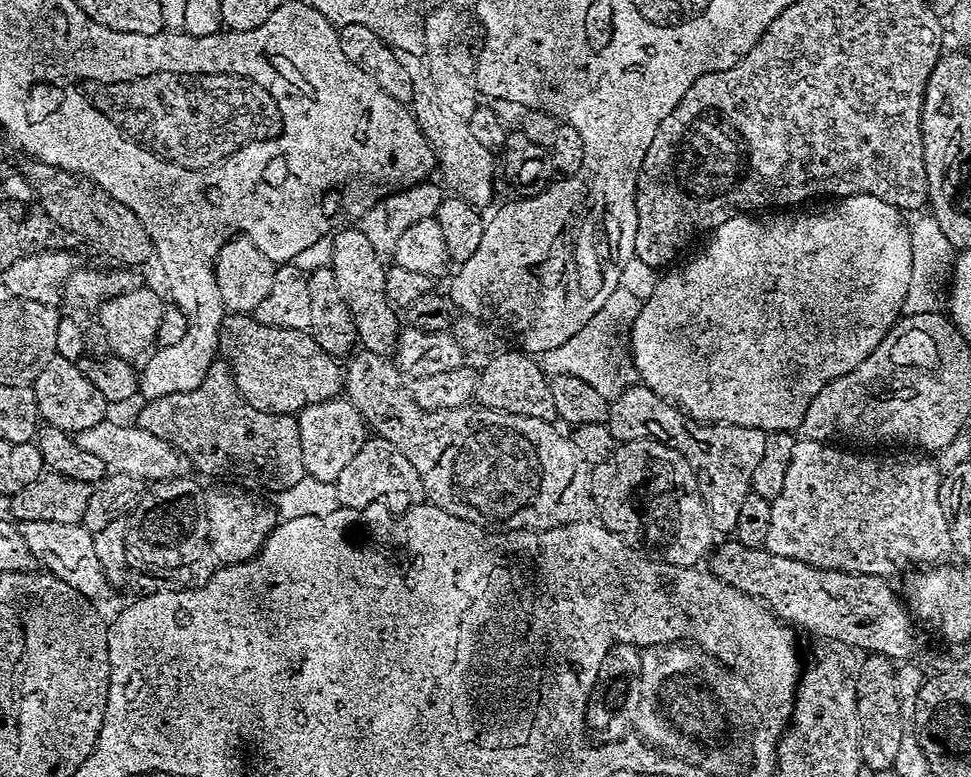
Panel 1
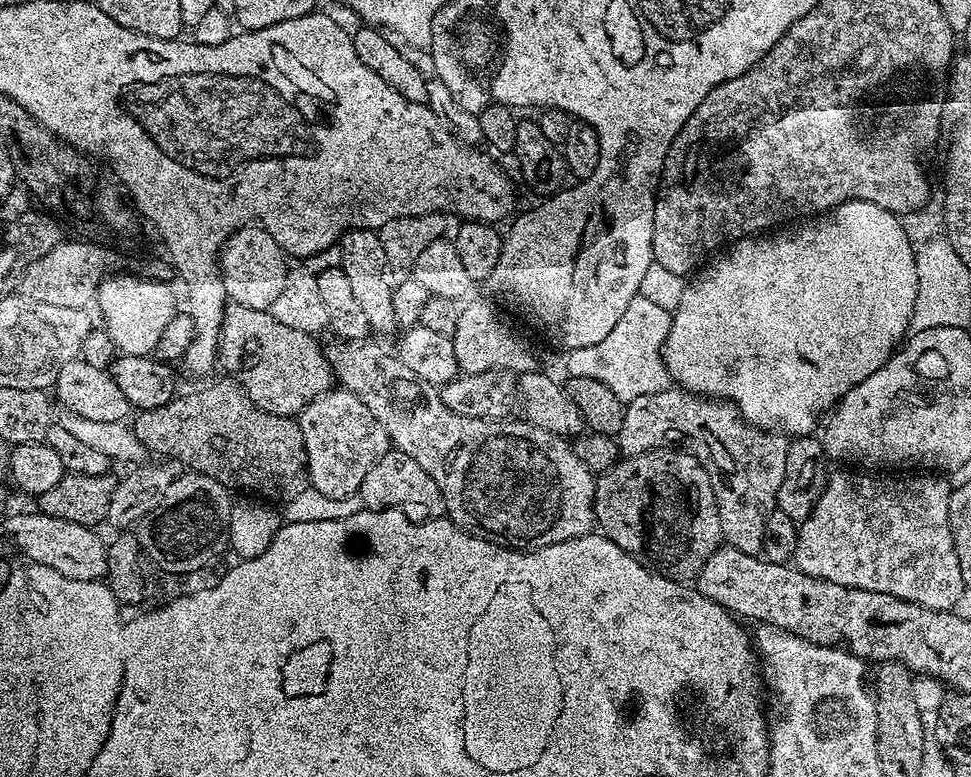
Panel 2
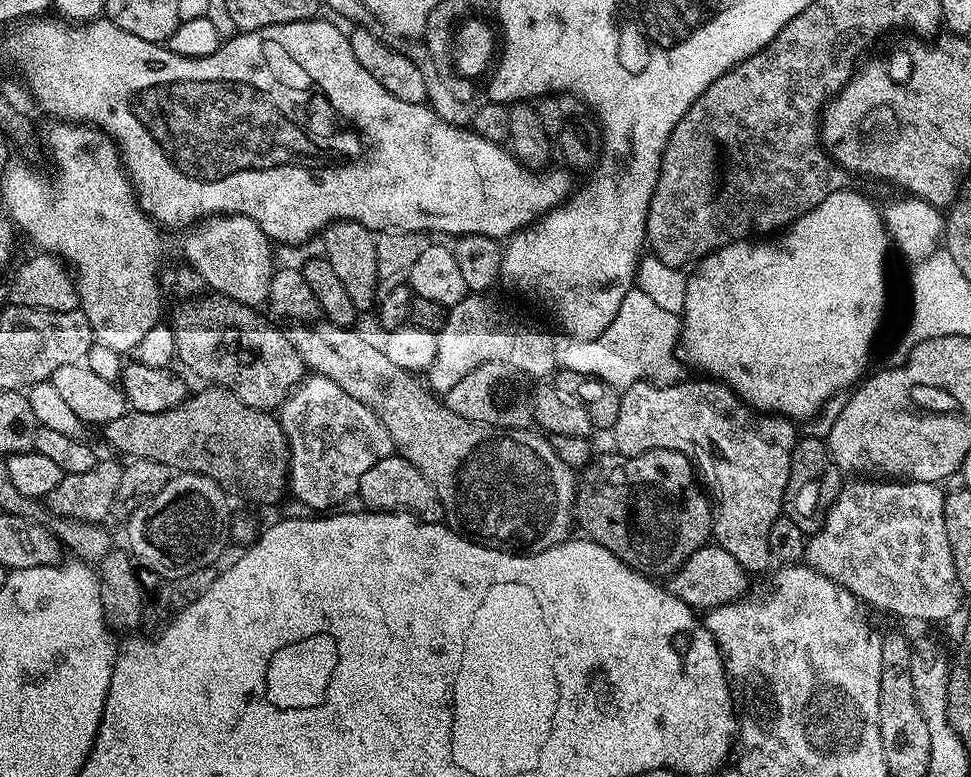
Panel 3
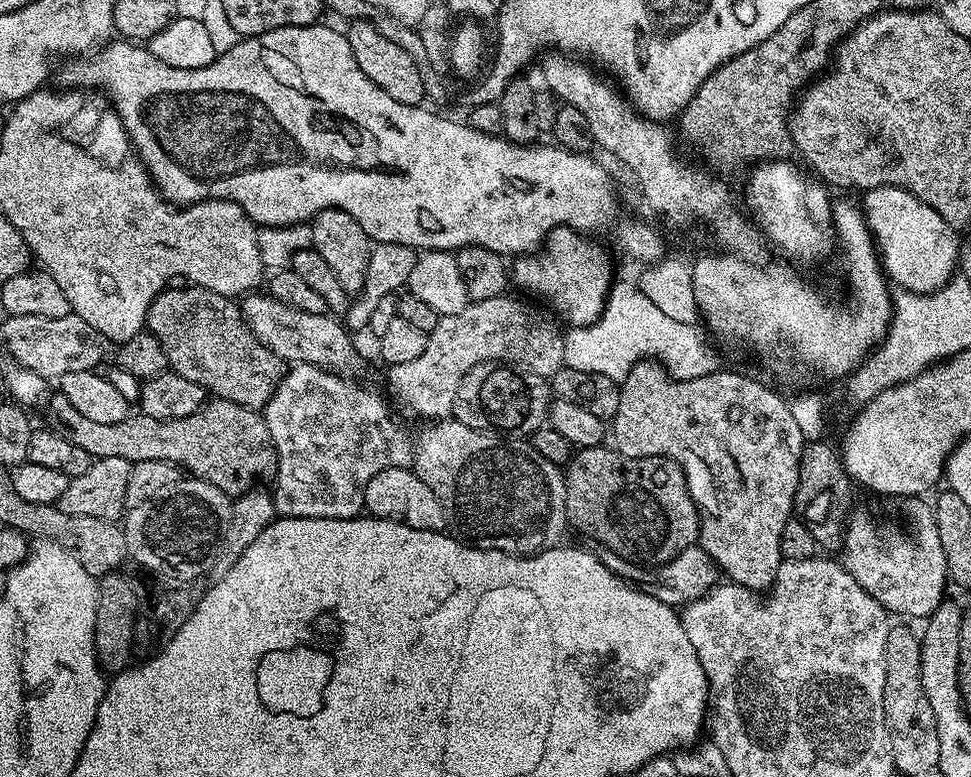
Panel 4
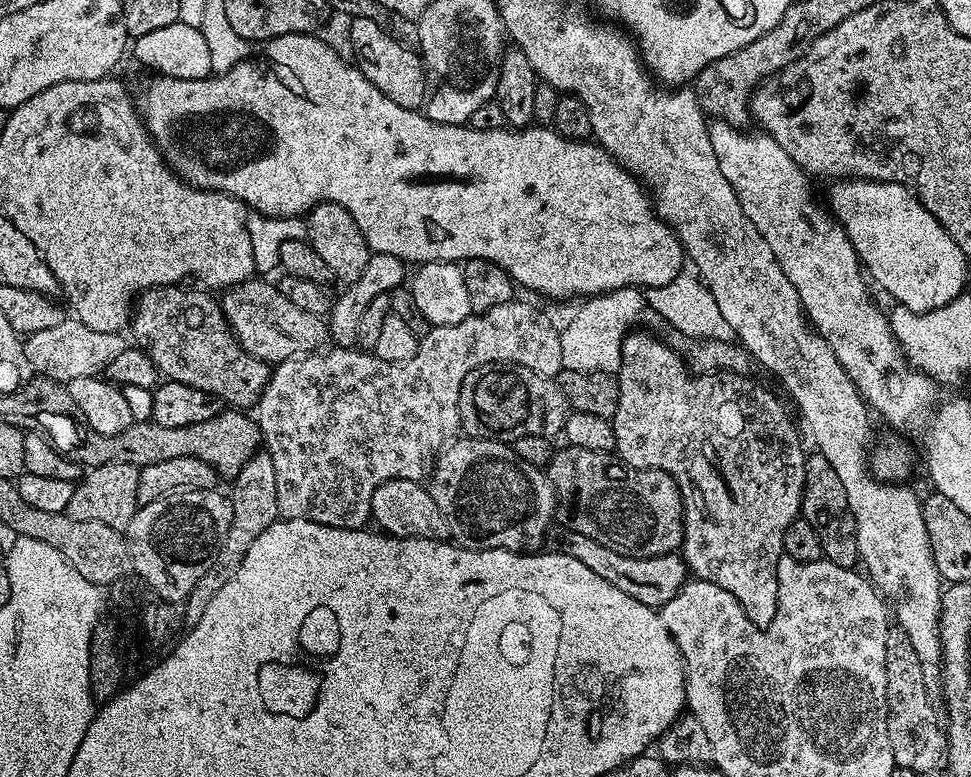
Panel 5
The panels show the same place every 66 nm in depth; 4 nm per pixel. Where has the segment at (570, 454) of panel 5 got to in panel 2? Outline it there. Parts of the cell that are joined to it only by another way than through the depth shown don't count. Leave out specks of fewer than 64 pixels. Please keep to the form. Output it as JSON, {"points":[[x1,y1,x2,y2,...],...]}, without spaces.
{"points":[[666,447,637,456,624,456,601,471,595,481,593,514,599,535,614,542,614,546,626,550,626,554,652,571,673,578,695,577,704,565,705,558,714,549,721,547,719,506,715,490,712,489,710,475,691,452]]}

